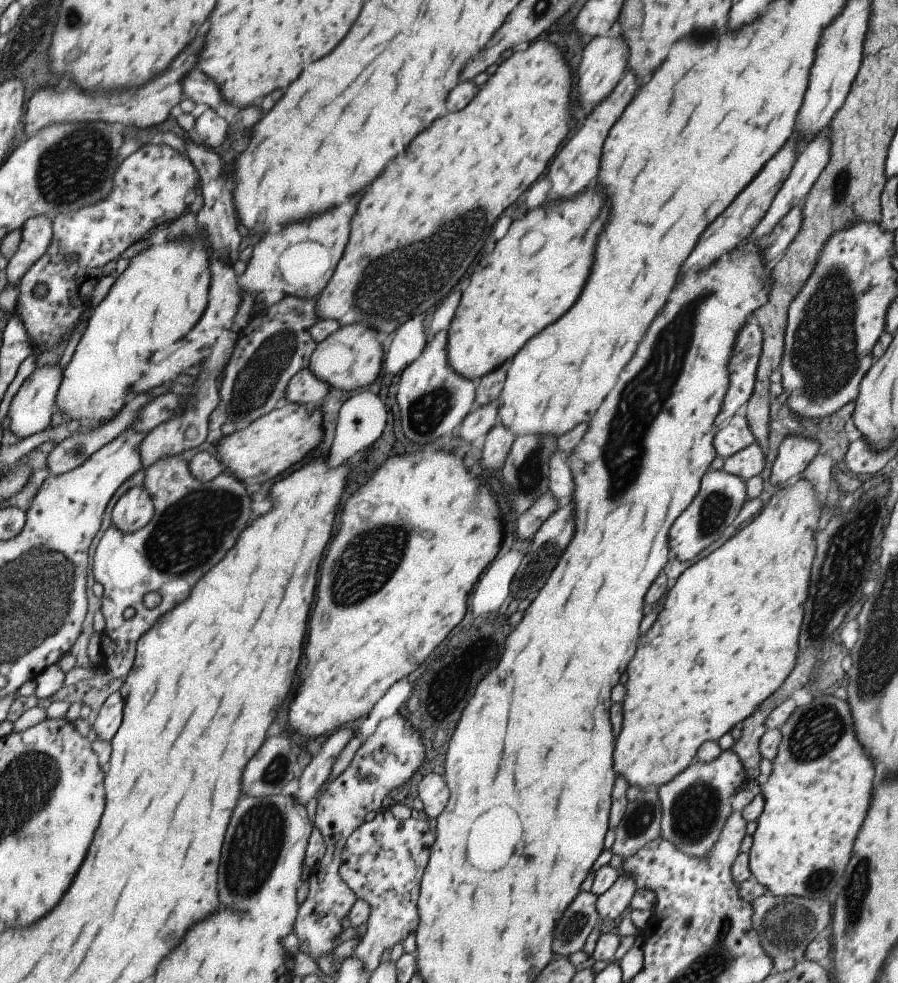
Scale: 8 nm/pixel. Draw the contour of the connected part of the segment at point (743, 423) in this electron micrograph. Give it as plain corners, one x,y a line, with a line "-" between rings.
745,405
739,407
727,424
722,425
712,437
715,452
722,459
739,452
754,442
744,414
745,407

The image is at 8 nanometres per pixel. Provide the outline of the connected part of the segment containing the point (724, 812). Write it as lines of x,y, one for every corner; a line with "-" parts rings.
731,750
721,751
711,762
693,759
689,766
658,789
660,837
686,855
703,859
721,834
732,811
730,798
741,789
755,790
760,779
748,781
739,757

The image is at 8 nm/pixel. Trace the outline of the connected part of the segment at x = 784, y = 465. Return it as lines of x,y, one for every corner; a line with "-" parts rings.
792,434
782,438
770,469
770,484
783,486
797,479
819,449
820,442
817,439

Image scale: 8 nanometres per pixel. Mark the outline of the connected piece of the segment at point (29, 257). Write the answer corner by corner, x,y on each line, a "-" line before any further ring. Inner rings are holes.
39,215
28,218
21,225
20,243
5,268
7,284
18,283
24,272
47,250
52,237
50,224
47,216

